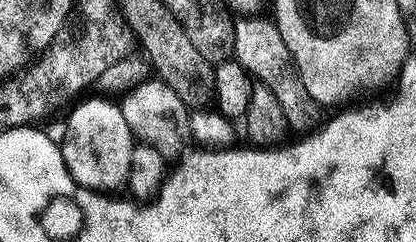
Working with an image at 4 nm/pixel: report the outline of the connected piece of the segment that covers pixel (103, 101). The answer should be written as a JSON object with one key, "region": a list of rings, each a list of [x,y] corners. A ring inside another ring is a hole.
{"region":[[[98,98],[74,104],[76,107],[67,119],[67,128],[61,138],[63,164],[79,186],[89,191],[115,193],[118,187],[122,188],[127,182],[131,154],[137,143],[129,125],[125,125],[122,106],[110,98]]]}

